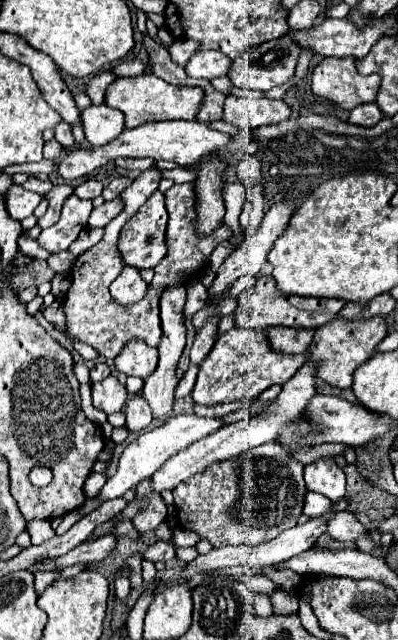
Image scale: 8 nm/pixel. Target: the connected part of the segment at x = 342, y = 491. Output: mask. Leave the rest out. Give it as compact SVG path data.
M322 457L322 459L306 465L304 467L304 479L306 479L308 491L326 495L332 501L346 495L344 471L330 457Z

